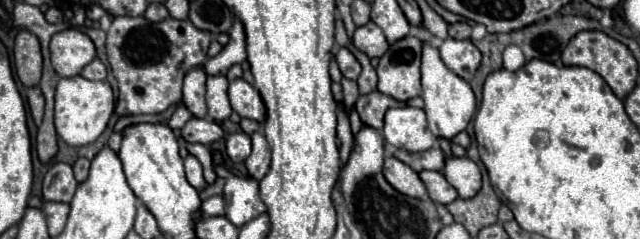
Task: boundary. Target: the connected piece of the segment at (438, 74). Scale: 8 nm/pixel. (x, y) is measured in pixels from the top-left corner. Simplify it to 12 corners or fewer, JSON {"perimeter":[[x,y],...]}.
{"perimeter":[[423,43],[429,129],[453,139],[475,113],[471,85]]}

